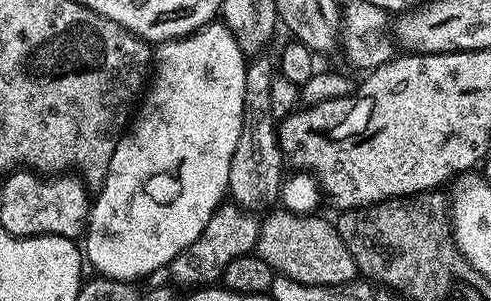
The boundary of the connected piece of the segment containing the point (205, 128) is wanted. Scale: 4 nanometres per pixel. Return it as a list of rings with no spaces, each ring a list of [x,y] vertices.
[[[221,20],[210,22],[204,28],[197,30],[195,34],[189,34],[183,38],[173,38],[171,42],[161,43],[153,51],[152,81],[141,99],[128,129],[116,144],[116,152],[112,152],[112,164],[108,164],[108,176],[104,180],[101,190],[97,191],[96,197],[93,199],[90,216],[86,223],[84,258],[89,265],[91,262],[98,269],[95,271],[101,277],[137,283],[138,278],[146,278],[149,274],[156,273],[157,270],[165,271],[169,267],[170,261],[176,256],[180,256],[184,252],[184,248],[188,248],[188,244],[192,244],[192,240],[196,240],[196,236],[200,236],[200,232],[204,232],[204,224],[208,224],[208,220],[212,220],[212,212],[216,212],[219,206],[223,205],[228,194],[228,168],[232,164],[232,152],[236,152],[236,140],[240,140],[240,132],[242,131],[244,80],[246,79],[247,65],[247,55],[242,53],[240,44],[236,44],[232,32]]]

